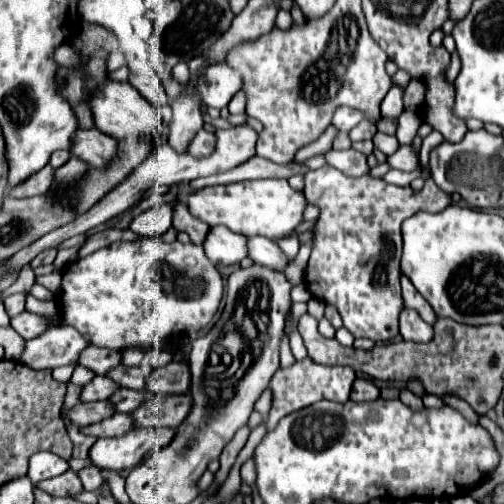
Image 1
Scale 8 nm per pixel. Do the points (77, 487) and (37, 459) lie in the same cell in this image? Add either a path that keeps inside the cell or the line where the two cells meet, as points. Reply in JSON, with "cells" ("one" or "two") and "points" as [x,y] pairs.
{"cells":"two","points":[[36,486],[43,482],[43,480],[50,480],[70,470]]}

